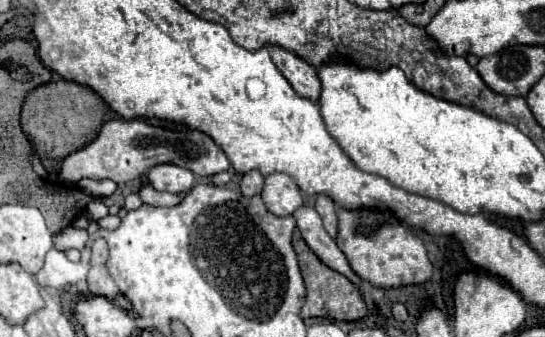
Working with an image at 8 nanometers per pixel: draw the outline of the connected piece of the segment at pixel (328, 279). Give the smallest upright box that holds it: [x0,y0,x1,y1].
[293,230,367,320]

